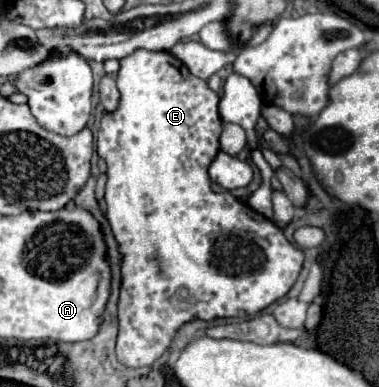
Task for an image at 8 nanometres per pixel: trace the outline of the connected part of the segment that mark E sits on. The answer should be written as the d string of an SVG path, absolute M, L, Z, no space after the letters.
M139 50L133 52L131 56L121 60L121 68L117 72L117 88L121 92L121 102L119 108L111 114L105 114L101 124L99 124L99 134L97 134L97 154L107 162L107 186L105 186L105 218L109 220L109 226L113 230L115 242L119 244L119 252L123 256L121 260L121 290L119 290L119 304L117 304L117 318L119 318L119 336L117 336L117 360L123 366L129 368L141 368L141 366L151 366L155 360L159 360L171 346L177 330L191 322L191 320L217 320L217 318L243 318L243 316L253 316L285 296L289 288L295 284L299 270L303 266L303 252L289 244L283 230L271 222L265 220L259 212L255 212L251 206L239 202L230 191L213 192L211 182L207 176L207 166L219 152L219 134L223 130L223 120L219 116L217 104L219 104L219 94L209 90L205 80L199 80L193 76L181 60L171 56L169 52L149 52L149 50Z

